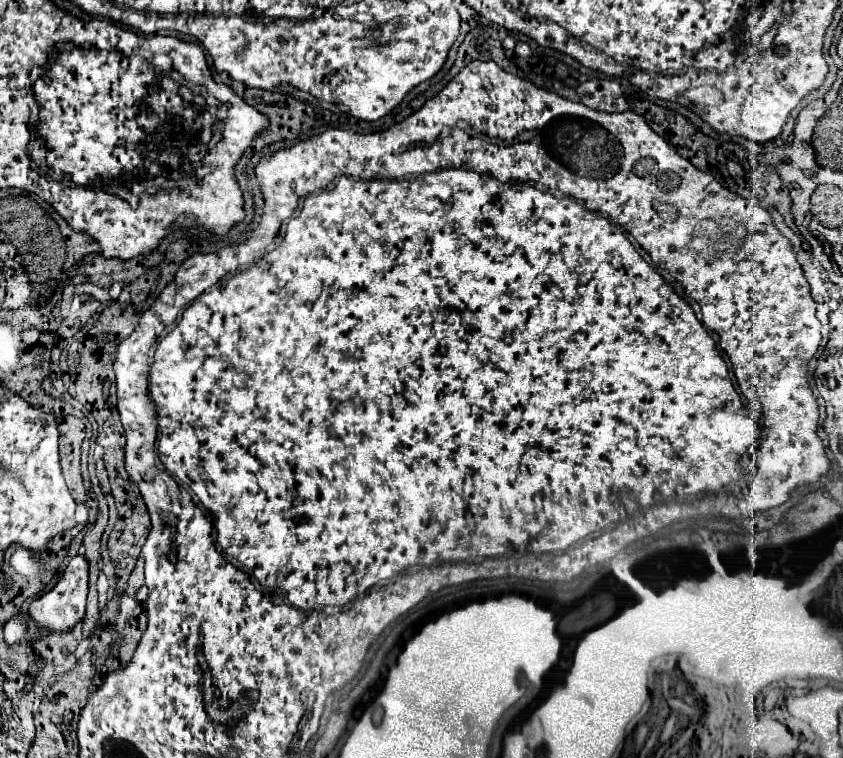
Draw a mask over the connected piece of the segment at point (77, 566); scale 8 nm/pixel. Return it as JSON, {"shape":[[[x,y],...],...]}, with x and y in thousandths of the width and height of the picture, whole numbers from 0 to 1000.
{"shape":[[[88,732],[83,737],[81,748],[76,751],[76,756],[71,759],[69,769],[57,782],[52,782],[43,793],[38,793],[38,798],[33,801],[33,811],[36,811],[36,817],[43,819],[45,827],[50,827],[59,835],[83,832],[90,822],[95,822],[100,817],[102,785],[104,785],[104,737],[100,732]]]}

